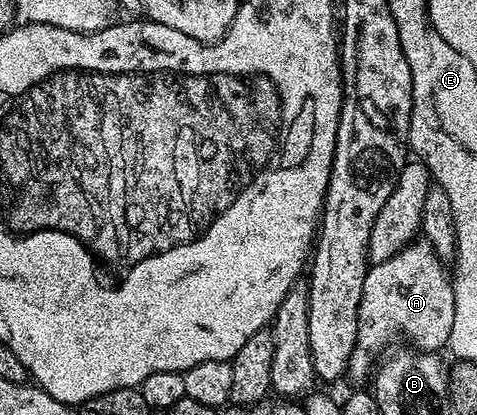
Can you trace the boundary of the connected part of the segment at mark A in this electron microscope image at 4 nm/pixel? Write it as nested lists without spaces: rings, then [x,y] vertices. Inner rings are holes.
[[[424,239],[414,240],[412,245],[400,249],[394,257],[387,259],[384,265],[370,264],[369,274],[363,279],[359,336],[353,347],[351,373],[357,377],[368,378],[378,360],[377,353],[384,354],[385,345],[391,344],[396,337],[409,337],[410,343],[413,344],[410,346],[432,354],[438,352],[440,345],[441,348],[448,346],[449,328],[455,323],[455,291],[451,287],[450,272],[446,272],[444,268],[446,269],[446,266],[441,258]]]

